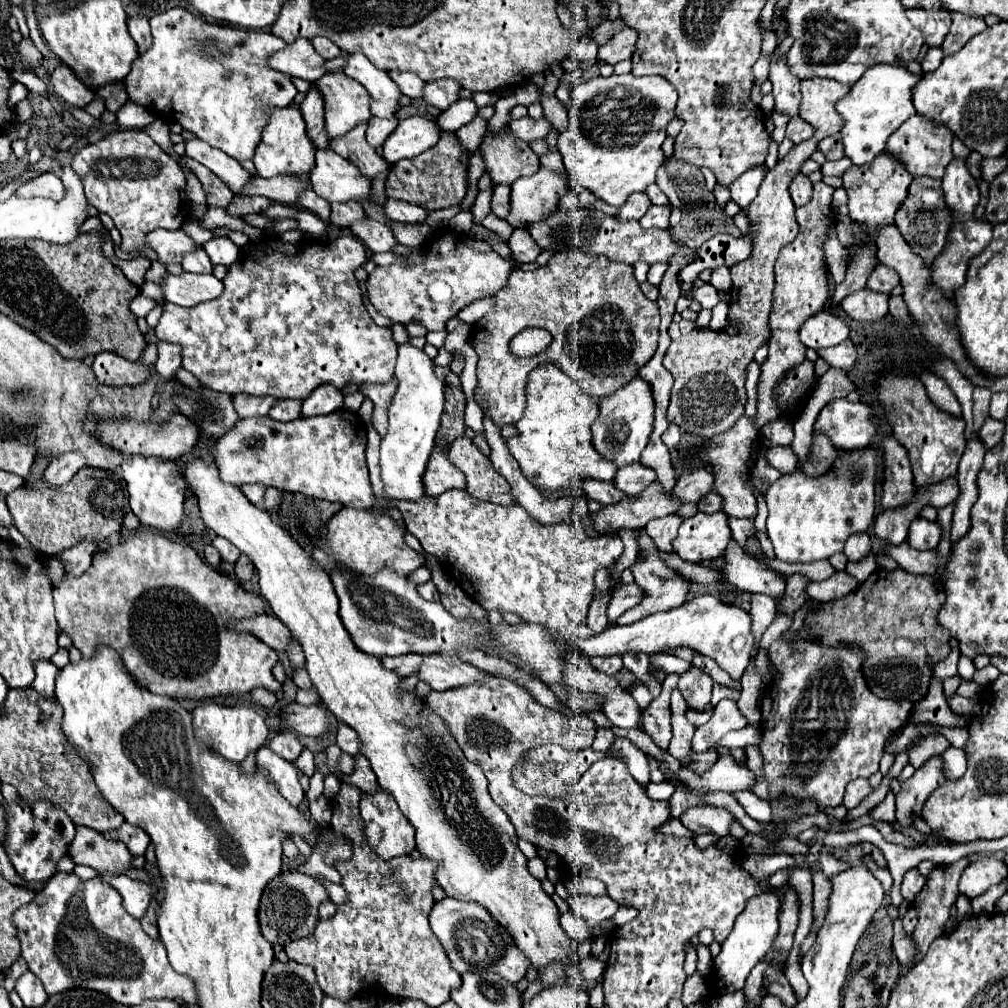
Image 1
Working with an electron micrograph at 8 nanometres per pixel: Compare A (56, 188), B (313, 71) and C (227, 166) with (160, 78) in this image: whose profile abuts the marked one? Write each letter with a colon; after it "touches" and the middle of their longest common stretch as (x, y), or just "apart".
A: apart
B: touches (273, 68)
C: touches (218, 148)

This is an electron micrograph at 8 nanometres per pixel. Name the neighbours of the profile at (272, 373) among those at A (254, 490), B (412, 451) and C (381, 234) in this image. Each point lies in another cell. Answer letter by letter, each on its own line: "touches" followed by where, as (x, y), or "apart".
A: apart
B: touches (395, 360)
C: touches (361, 242)

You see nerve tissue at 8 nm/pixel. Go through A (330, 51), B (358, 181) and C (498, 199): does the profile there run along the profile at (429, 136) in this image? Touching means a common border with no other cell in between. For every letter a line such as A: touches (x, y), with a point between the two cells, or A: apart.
A: apart
B: apart
C: apart

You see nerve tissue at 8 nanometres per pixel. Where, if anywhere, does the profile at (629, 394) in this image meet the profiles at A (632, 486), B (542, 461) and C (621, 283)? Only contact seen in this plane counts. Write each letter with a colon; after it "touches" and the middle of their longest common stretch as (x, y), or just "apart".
A: touches (628, 463)
B: touches (592, 439)
C: touches (617, 388)

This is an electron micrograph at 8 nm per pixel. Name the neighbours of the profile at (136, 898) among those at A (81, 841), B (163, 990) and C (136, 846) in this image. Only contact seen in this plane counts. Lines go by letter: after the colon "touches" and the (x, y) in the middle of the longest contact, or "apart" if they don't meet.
A: touches (111, 875)
B: touches (121, 898)
C: apart

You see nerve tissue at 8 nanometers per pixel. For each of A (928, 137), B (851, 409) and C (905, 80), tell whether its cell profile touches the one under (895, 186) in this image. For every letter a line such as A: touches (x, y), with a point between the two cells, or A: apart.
A: touches (900, 161)
B: apart
C: touches (869, 162)

